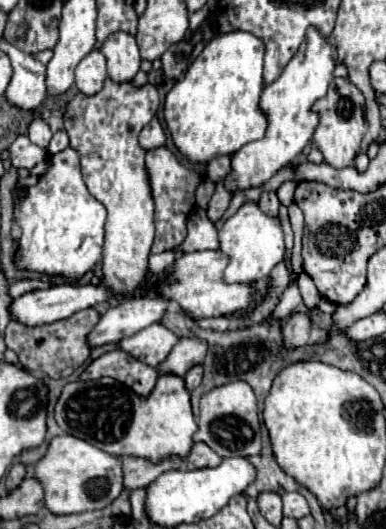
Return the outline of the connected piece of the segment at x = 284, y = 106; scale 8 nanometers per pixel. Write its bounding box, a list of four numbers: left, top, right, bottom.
[224,27,336,191]

